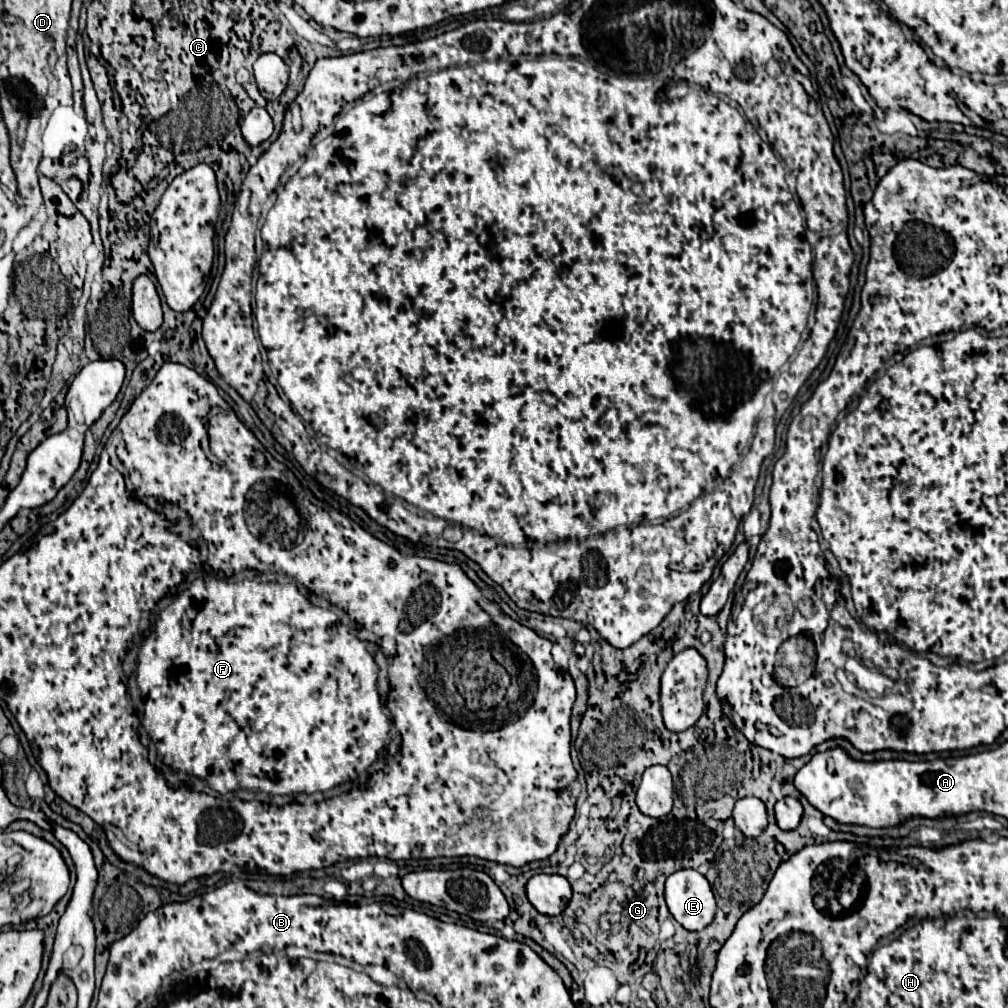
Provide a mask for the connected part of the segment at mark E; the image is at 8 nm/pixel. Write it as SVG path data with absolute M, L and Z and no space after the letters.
M679 870L665 882L665 900L671 916L689 932L701 932L715 918L715 896L703 874Z

